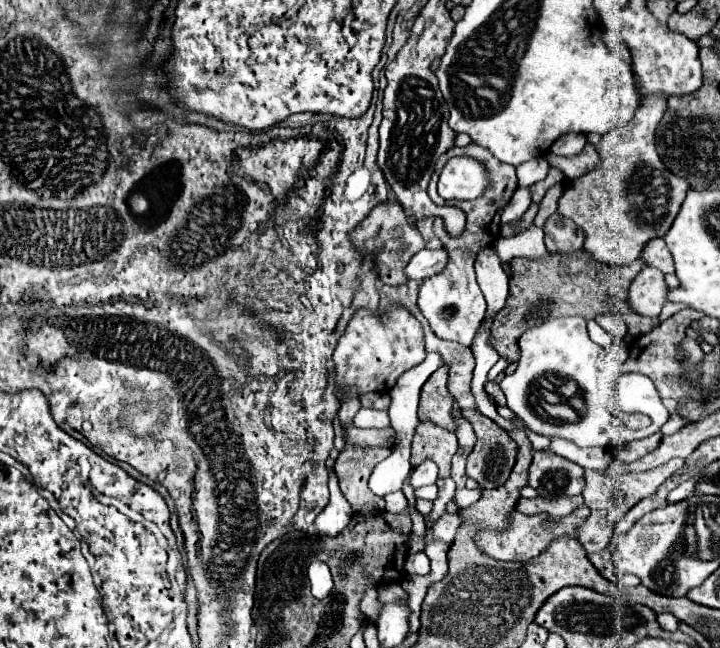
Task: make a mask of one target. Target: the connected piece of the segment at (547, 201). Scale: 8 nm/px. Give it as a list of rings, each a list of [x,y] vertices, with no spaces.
[[[555,184],[553,188],[547,190],[545,198],[543,198],[541,204],[539,204],[539,214],[537,214],[537,218],[535,218],[535,226],[543,226],[545,220],[547,220],[551,214],[557,212],[557,202],[559,202],[559,198],[561,198],[563,188],[565,188],[563,184]]]

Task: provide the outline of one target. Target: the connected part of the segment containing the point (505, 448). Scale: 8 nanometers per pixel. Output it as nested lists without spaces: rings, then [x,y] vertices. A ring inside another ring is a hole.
[[[463,408],[463,410],[461,410],[461,416],[463,416],[467,422],[471,422],[473,430],[475,430],[475,434],[477,434],[477,444],[475,444],[473,452],[469,454],[469,458],[467,458],[467,476],[473,478],[481,488],[487,488],[487,490],[503,486],[503,484],[507,482],[513,466],[515,466],[515,456],[517,456],[517,452],[515,452],[515,442],[513,442],[513,438],[511,438],[503,428],[499,428],[493,420],[489,420],[487,416],[483,416],[483,414],[481,414],[479,410],[475,410],[475,408]]]

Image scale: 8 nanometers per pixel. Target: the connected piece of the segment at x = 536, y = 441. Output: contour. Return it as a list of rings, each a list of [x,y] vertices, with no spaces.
[[[524,426],[525,432],[535,451],[548,450],[550,447],[550,439],[548,437],[536,434]]]

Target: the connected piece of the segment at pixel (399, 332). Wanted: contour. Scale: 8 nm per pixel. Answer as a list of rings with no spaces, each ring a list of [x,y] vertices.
[[[393,306],[383,318],[373,316],[361,308],[349,322],[341,336],[333,360],[337,366],[337,396],[341,398],[343,386],[355,386],[361,394],[391,390],[405,370],[417,366],[427,356],[421,324],[401,306]]]

